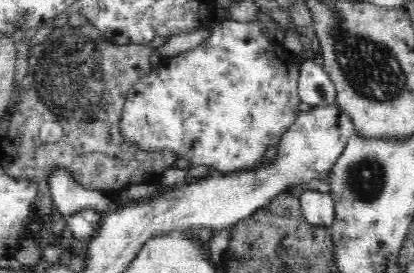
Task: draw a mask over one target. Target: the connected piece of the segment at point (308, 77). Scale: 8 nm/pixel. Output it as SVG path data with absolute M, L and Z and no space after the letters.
M305 59L299 70L298 94L301 102L311 106L336 103L336 89L325 69Z

